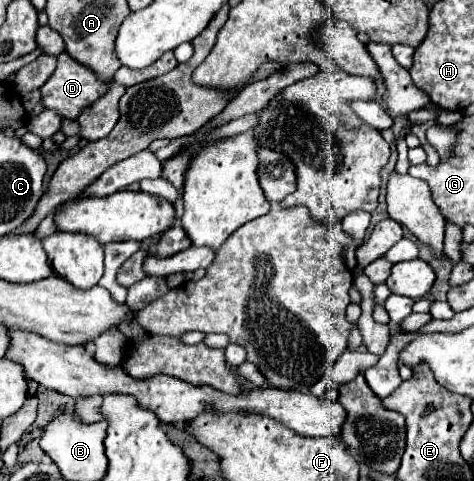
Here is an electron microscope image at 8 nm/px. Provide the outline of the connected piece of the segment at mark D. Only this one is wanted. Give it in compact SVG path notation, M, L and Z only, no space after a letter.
M61 52L61 54L57 56L57 68L55 68L55 72L53 72L51 78L41 86L41 102L43 102L45 108L55 110L59 116L75 120L83 108L91 106L91 104L93 104L95 100L99 100L107 90L109 90L109 84L101 82L89 68L85 68L83 64L79 64L77 60L73 60L67 52Z

